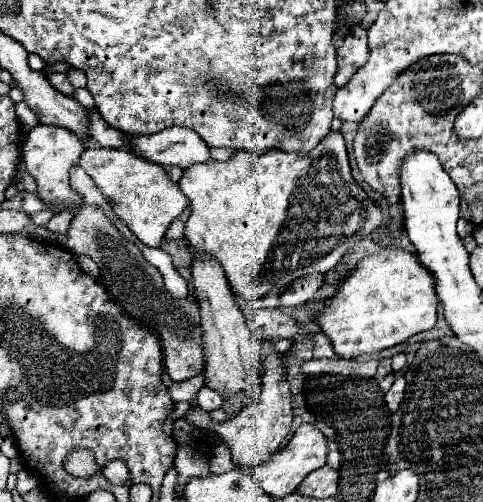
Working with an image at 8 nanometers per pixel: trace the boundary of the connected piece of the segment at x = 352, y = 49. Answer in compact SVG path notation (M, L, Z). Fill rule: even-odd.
M355 24L351 32L343 38L341 46L337 48L337 74L335 74L335 86L345 86L351 76L367 62L369 58L369 44L367 44L367 28L363 24Z

